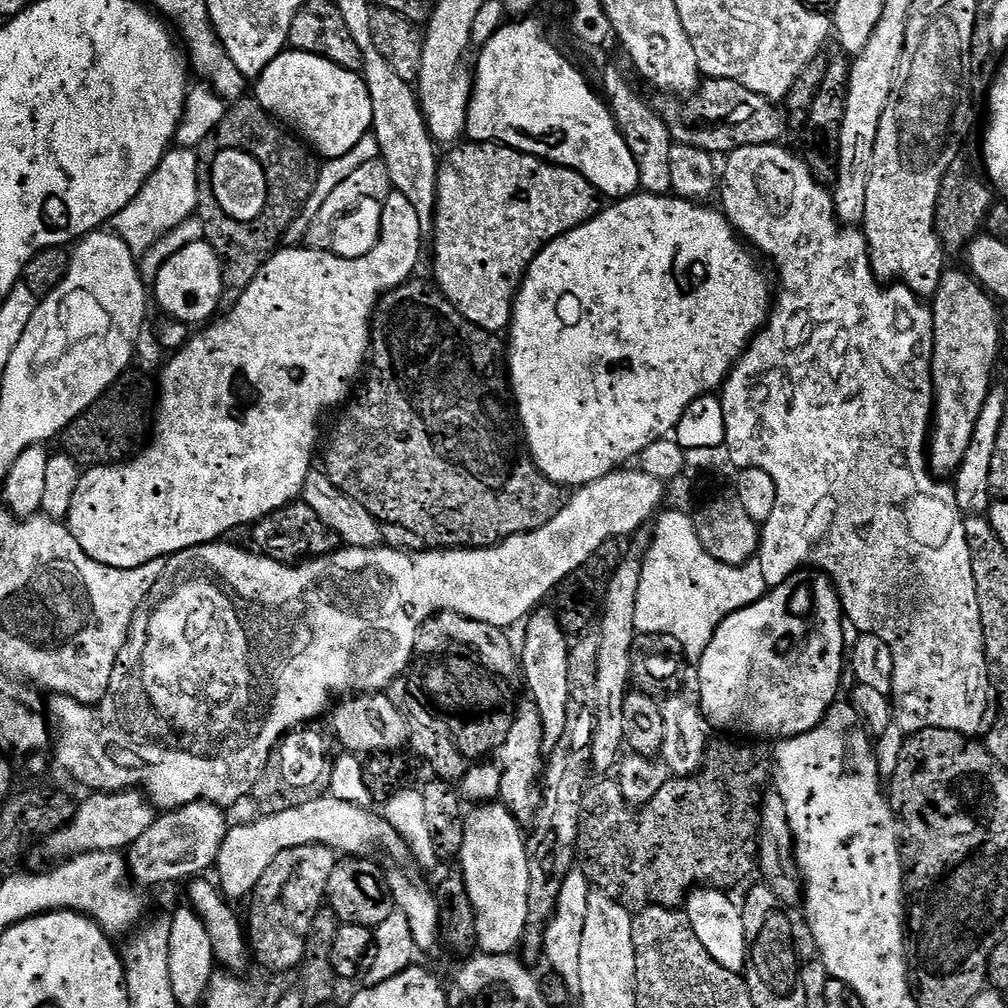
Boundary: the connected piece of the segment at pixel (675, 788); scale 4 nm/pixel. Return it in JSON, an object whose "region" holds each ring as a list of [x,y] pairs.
{"region":[[[713,743],[708,749],[708,759],[704,761],[703,769],[694,776],[683,778],[671,778],[662,786],[662,790],[655,794],[652,802],[639,809],[628,804],[622,796],[617,781],[612,778],[600,778],[589,787],[588,793],[582,798],[582,818],[580,819],[580,833],[576,850],[578,853],[578,868],[584,872],[585,878],[593,889],[605,892],[610,898],[614,898],[629,912],[635,914],[644,908],[675,908],[679,909],[685,903],[688,896],[697,886],[711,886],[717,889],[732,890],[735,884],[740,884],[748,875],[755,873],[758,868],[756,855],[760,849],[760,817],[762,815],[762,797],[769,787],[770,777],[774,768],[760,752],[752,748],[743,748],[740,744],[716,744]]]}

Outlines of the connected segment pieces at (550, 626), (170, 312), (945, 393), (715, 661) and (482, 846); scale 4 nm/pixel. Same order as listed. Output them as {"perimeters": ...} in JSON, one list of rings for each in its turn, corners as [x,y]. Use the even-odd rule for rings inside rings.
{"perimeters":[[[[533,611],[527,617],[523,625],[524,648],[522,644],[518,660],[522,665],[522,676],[524,672],[524,680],[528,683],[527,695],[538,706],[538,714],[542,714],[544,736],[550,736],[554,742],[558,742],[566,731],[566,698],[570,698],[570,686],[566,678],[570,640],[561,630],[555,611],[544,611]]],[[[200,240],[174,254],[158,271],[154,300],[160,303],[159,311],[163,315],[173,316],[189,326],[200,326],[217,315],[216,307],[222,304],[225,279],[220,253],[214,251],[211,243]]],[[[945,271],[944,277],[940,279],[940,285],[934,299],[931,301],[932,325],[934,326],[934,350],[932,351],[932,383],[934,385],[934,419],[930,429],[930,451],[928,463],[935,475],[940,478],[951,477],[960,469],[962,458],[966,458],[966,450],[970,446],[970,440],[974,438],[974,426],[978,422],[978,414],[982,414],[982,406],[988,397],[989,388],[993,387],[992,367],[996,364],[996,355],[1000,352],[1000,316],[996,313],[997,301],[989,293],[985,292],[980,281],[973,278],[967,271],[952,272]]],[[[801,570],[795,572],[786,582],[782,582],[777,588],[764,593],[764,597],[750,606],[746,606],[737,612],[731,612],[728,617],[718,626],[714,638],[710,638],[710,646],[706,646],[706,654],[698,662],[700,668],[700,696],[698,703],[705,720],[713,729],[737,728],[740,732],[749,732],[752,736],[761,736],[764,740],[779,742],[789,740],[795,736],[806,734],[814,730],[822,722],[822,718],[830,710],[832,704],[837,703],[836,691],[840,688],[840,675],[846,672],[846,647],[843,640],[843,620],[845,615],[840,606],[840,595],[836,592],[833,584],[824,572],[815,570]]],[[[481,803],[472,809],[465,815],[459,859],[467,893],[475,910],[477,947],[484,953],[511,955],[523,941],[529,913],[526,836],[522,834],[523,827],[503,804]]]]}

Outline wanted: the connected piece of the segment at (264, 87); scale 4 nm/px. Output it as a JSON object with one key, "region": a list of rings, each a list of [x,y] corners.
{"region":[[[285,50],[270,62],[270,66],[266,66],[266,70],[262,70],[260,76],[255,77],[254,84],[254,99],[297,137],[307,141],[321,157],[324,155],[325,161],[350,154],[350,150],[358,146],[358,141],[369,135],[372,107],[363,75],[346,70],[326,58]]]}

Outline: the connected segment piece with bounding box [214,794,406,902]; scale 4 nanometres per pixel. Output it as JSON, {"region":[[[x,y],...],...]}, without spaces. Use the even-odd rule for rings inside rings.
{"region":[[[330,794],[320,796],[317,800],[306,802],[302,806],[294,806],[290,810],[282,810],[273,816],[261,815],[253,824],[240,824],[229,827],[226,838],[222,842],[215,862],[214,874],[218,887],[229,901],[237,902],[251,897],[258,886],[262,874],[270,867],[270,862],[282,854],[282,850],[294,850],[298,846],[321,844],[332,848],[337,854],[348,858],[360,858],[377,844],[385,848],[392,856],[405,855],[406,845],[387,820],[375,811],[359,808],[357,804],[342,802]]]}

